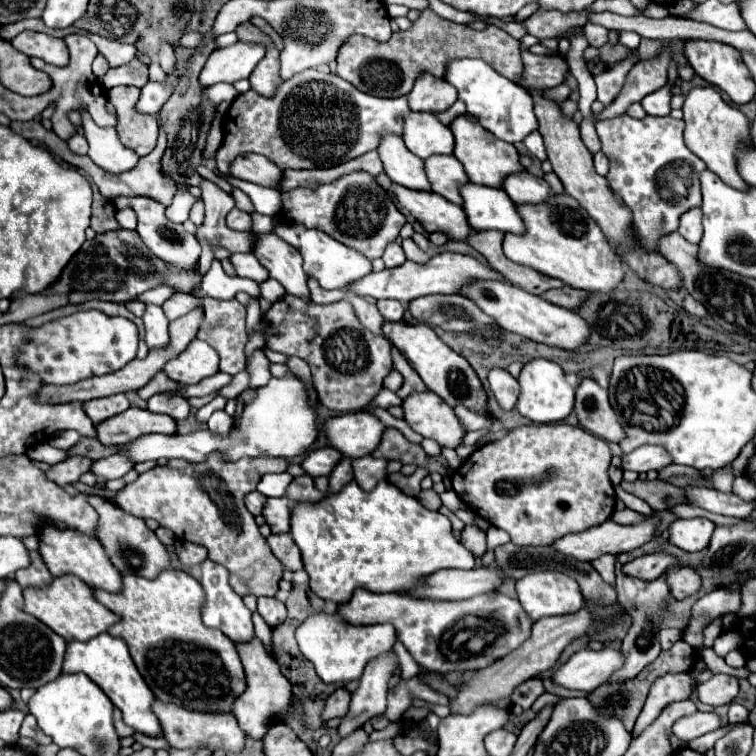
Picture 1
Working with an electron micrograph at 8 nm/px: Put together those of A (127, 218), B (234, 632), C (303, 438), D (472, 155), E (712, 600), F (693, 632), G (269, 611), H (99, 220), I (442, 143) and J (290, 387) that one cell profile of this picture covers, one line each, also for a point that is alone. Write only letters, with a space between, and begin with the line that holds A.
A
B
C J
D
E F
G
H
I

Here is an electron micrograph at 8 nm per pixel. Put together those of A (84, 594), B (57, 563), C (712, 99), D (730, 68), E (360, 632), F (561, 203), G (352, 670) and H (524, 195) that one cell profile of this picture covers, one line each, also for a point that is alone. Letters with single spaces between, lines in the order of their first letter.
A
B
C
D
E G
F
H

